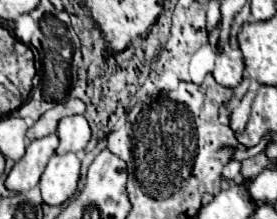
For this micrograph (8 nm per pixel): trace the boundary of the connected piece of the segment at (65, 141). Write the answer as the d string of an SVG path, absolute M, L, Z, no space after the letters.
M67 116L59 122L57 136L59 136L57 154L79 152L87 146L87 142L91 138L91 130L83 116Z

